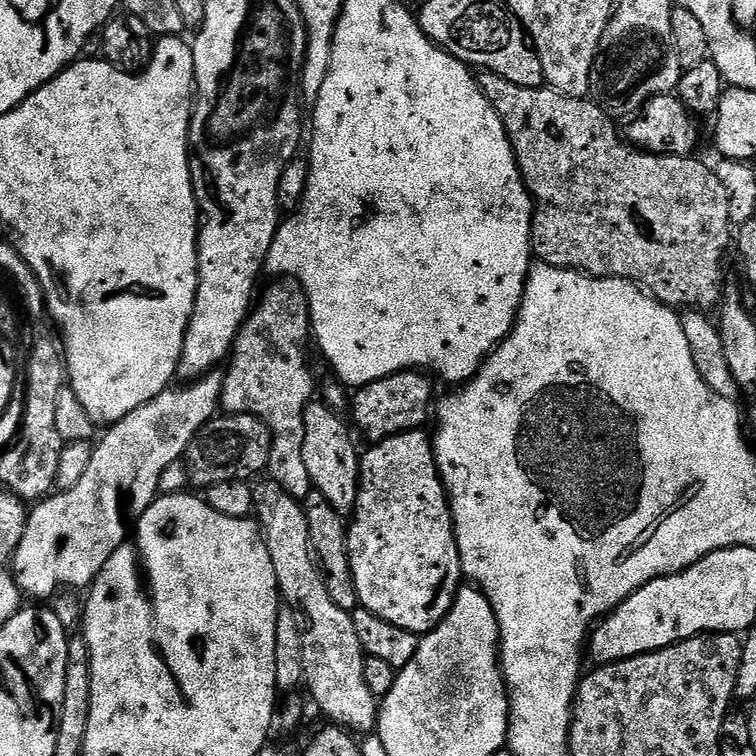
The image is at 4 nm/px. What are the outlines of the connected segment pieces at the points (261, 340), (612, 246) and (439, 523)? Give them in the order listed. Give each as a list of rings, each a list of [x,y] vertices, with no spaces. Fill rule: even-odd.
[[[276,278],[272,285],[264,292],[264,297],[259,297],[258,303],[249,311],[248,319],[244,321],[244,325],[240,328],[236,341],[232,344],[230,359],[227,361],[226,369],[223,373],[224,389],[220,395],[220,403],[225,413],[240,413],[242,415],[254,415],[262,422],[266,422],[268,429],[272,431],[272,453],[270,454],[270,462],[268,463],[267,475],[270,477],[271,483],[282,486],[282,490],[286,490],[295,500],[304,501],[311,492],[313,492],[312,479],[306,471],[306,462],[302,459],[302,442],[306,438],[306,430],[304,429],[304,412],[308,409],[308,405],[313,403],[312,396],[312,372],[308,369],[308,340],[310,344],[310,333],[312,330],[312,313],[308,310],[308,295],[306,290],[296,278]]]
[[[481,71],[478,76],[478,83],[481,90],[484,92],[484,97],[494,106],[498,118],[502,118],[504,132],[508,135],[508,141],[512,143],[512,153],[516,156],[516,164],[520,168],[520,176],[523,178],[524,185],[528,188],[529,194],[532,195],[534,201],[534,211],[532,214],[532,250],[535,259],[539,261],[539,263],[549,264],[555,268],[573,268],[575,272],[586,272],[590,276],[609,276],[610,278],[618,278],[619,280],[628,280],[631,284],[638,284],[641,288],[647,290],[655,300],[660,301],[662,304],[667,304],[669,308],[675,308],[677,310],[709,310],[708,308],[715,309],[717,305],[719,305],[726,287],[726,281],[724,281],[724,255],[727,254],[728,248],[730,252],[730,249],[733,247],[734,225],[730,218],[730,198],[726,198],[726,189],[722,186],[722,182],[718,182],[715,171],[713,171],[711,167],[707,168],[702,161],[696,160],[697,158],[693,158],[692,156],[655,156],[652,152],[645,152],[637,148],[635,144],[625,139],[621,133],[621,137],[616,133],[617,121],[609,116],[595,99],[567,96],[561,92],[555,92],[553,88],[547,86],[542,88],[514,86],[514,82],[506,82],[506,78],[502,78],[493,72]]]
[[[417,430],[386,437],[385,440],[373,443],[372,449],[361,455],[360,489],[356,499],[356,510],[351,513],[348,524],[348,557],[350,558],[354,586],[360,599],[359,607],[370,610],[370,614],[378,614],[378,618],[386,618],[386,622],[394,622],[394,626],[402,626],[402,630],[410,630],[417,634],[431,632],[442,622],[442,618],[446,618],[450,606],[456,600],[456,593],[462,587],[460,555],[456,541],[456,522],[452,518],[452,505],[448,502],[448,493],[444,490],[444,482],[440,479],[440,473],[436,471],[436,450],[433,441],[425,432]]]

